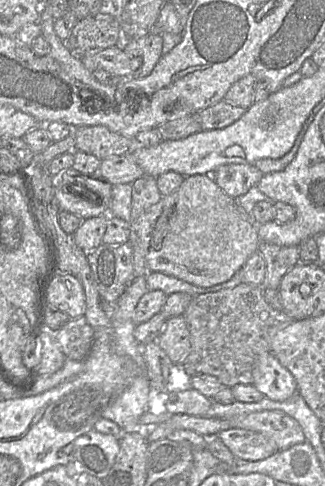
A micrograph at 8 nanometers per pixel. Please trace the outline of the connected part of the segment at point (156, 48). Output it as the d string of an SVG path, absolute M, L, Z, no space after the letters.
M157 32L131 39L123 51L134 57L142 58L142 65L130 79L142 79L148 76L163 55L162 47L163 37Z

